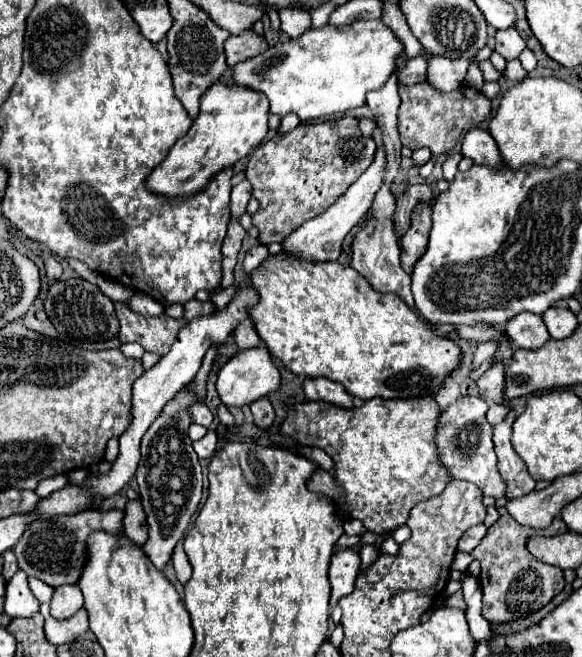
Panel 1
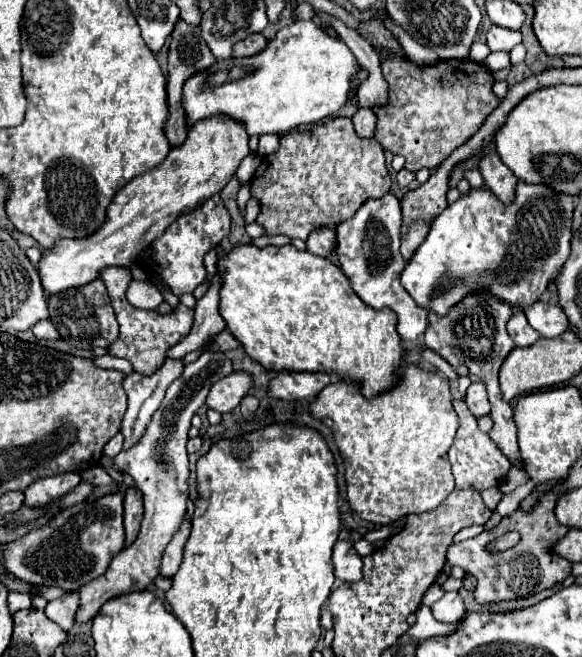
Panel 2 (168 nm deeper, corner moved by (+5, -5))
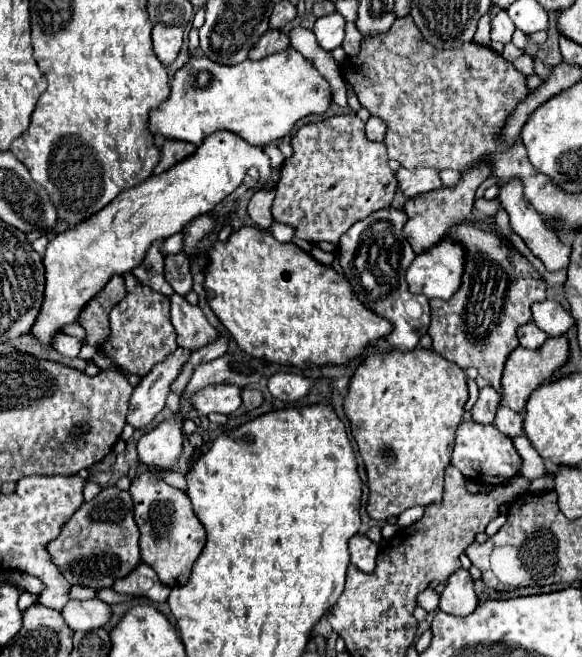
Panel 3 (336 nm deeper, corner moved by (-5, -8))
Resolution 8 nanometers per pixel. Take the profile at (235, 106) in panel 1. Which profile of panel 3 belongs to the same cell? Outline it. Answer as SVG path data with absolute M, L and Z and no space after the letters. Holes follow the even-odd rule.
M212 133L186 161L180 161L160 175L152 175L142 185L122 191L102 213L96 213L92 221L84 221L50 239L44 255L44 303L32 335L44 345L50 345L50 337L60 331L62 325L74 323L82 305L104 289L112 275L132 271L142 263L154 241L172 237L194 217L212 211L242 183L250 167L256 167L264 177L272 173L262 149L242 141L236 133Z

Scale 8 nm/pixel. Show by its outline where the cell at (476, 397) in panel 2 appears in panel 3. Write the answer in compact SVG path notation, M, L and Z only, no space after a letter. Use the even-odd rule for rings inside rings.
M482 387L480 389L480 397L474 403L474 407L472 407L472 419L476 423L490 425L494 421L498 405L500 405L500 393L494 391L492 387Z

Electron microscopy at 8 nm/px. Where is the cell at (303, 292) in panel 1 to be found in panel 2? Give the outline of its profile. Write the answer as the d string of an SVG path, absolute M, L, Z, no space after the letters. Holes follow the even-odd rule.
M236 244L228 254L218 258L218 276L222 280L222 286L220 286L220 316L226 322L226 330L230 330L230 334L234 338L238 338L238 342L242 344L244 352L252 360L260 362L266 370L276 370L276 372L282 372L282 370L290 370L290 372L326 372L326 374L336 372L344 380L358 382L362 386L362 394L366 398L372 398L374 394L380 394L380 392L384 392L384 390L388 390L390 386L396 384L396 380L398 380L396 370L400 368L402 354L404 354L404 348L400 346L400 336L396 332L396 314L388 308L372 310L368 304L364 304L358 298L358 294L352 290L352 286L350 286L348 278L344 276L344 272L336 264L332 264L328 258L312 256L310 252L300 252L292 244L286 244L286 246L280 246L280 248L276 248L276 246L258 248L254 244Z

